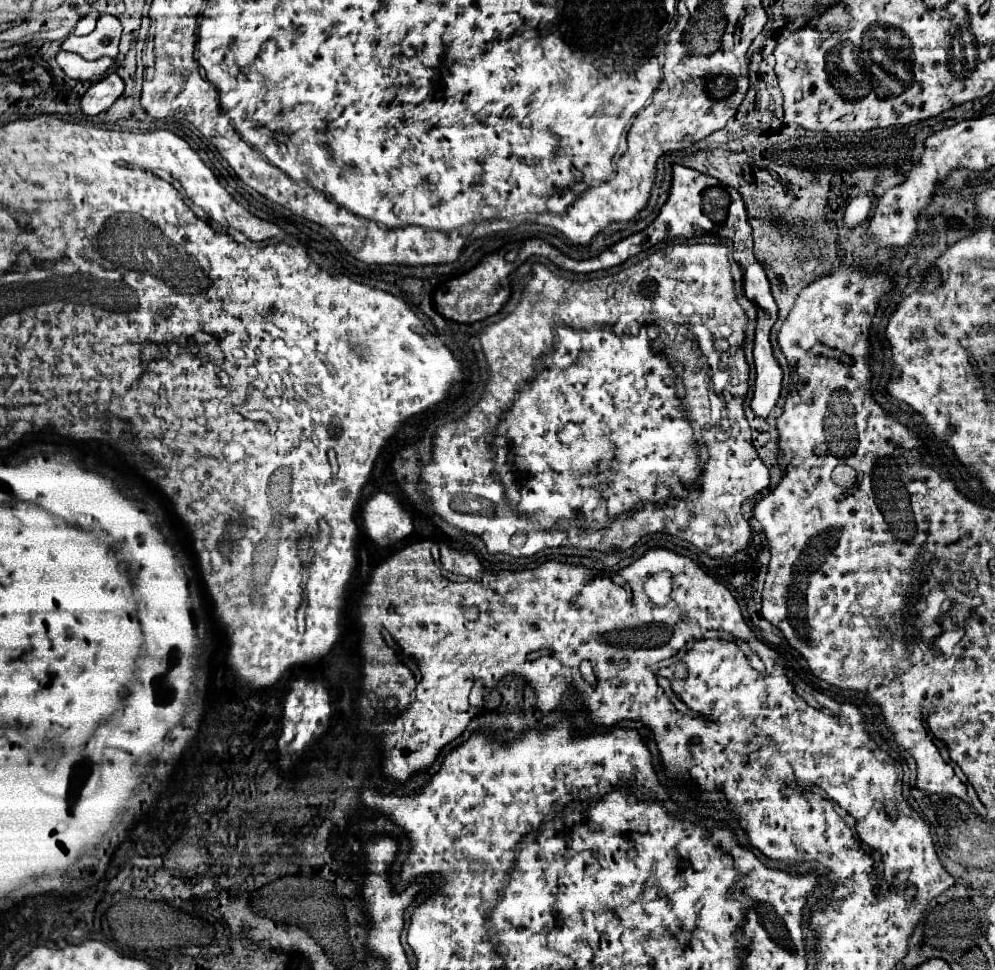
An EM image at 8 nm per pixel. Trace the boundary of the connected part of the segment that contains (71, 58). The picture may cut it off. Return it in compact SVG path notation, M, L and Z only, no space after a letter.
M59 50L55 60L61 66L61 70L73 80L99 80L107 72L107 68L111 68L113 64L113 60L109 58L87 62L79 54L71 54L65 50Z

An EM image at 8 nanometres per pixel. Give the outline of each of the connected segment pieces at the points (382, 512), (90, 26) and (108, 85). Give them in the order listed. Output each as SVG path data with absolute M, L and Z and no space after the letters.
M379 492L361 508L363 528L379 546L391 546L413 532L413 518L393 496Z
M83 16L83 18L77 22L73 34L75 34L75 36L87 36L87 34L91 34L91 32L95 30L95 22L97 22L95 16Z
M107 74L99 82L91 84L91 88L81 98L81 110L89 116L101 114L113 106L113 102L123 94L123 80L117 74Z

